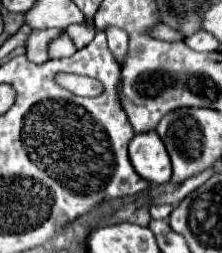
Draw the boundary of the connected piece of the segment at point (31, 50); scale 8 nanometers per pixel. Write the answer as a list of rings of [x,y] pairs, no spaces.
[[[29,34],[25,40],[25,56],[35,62],[35,64],[43,64],[49,60],[47,54],[47,46],[53,38],[57,38],[59,34]]]

